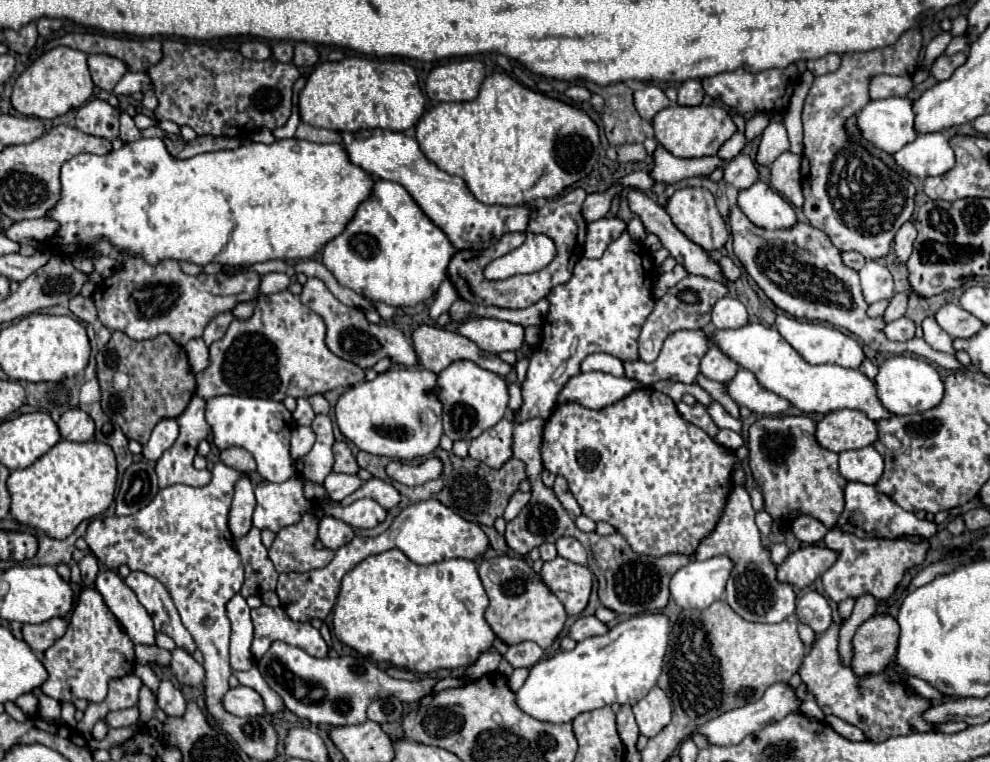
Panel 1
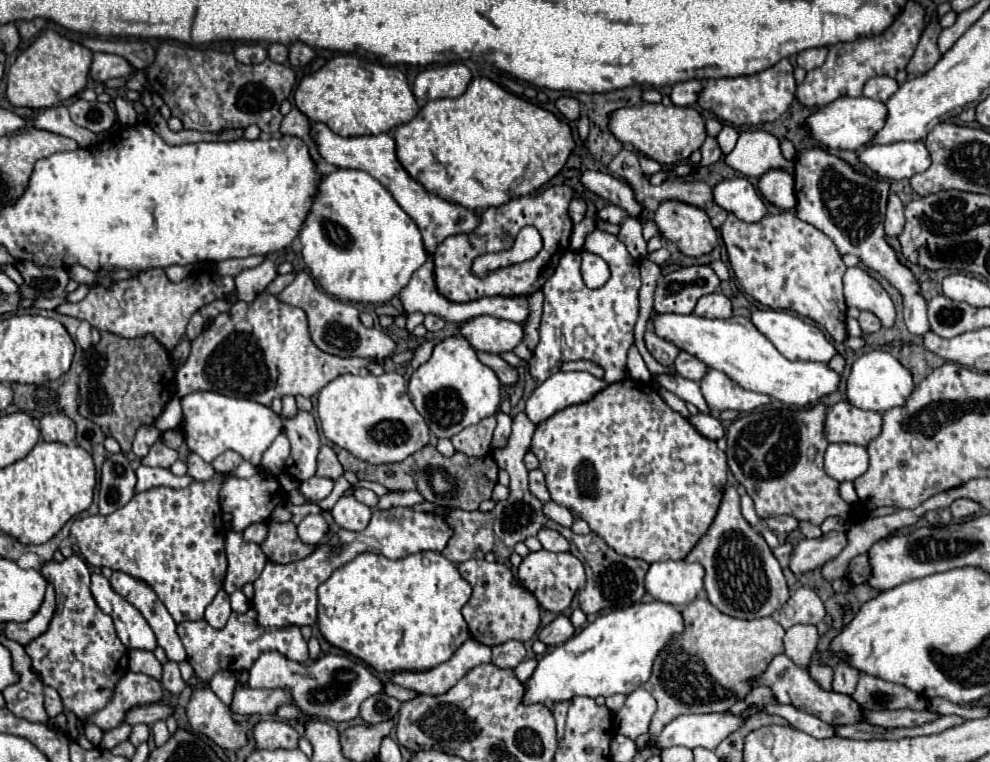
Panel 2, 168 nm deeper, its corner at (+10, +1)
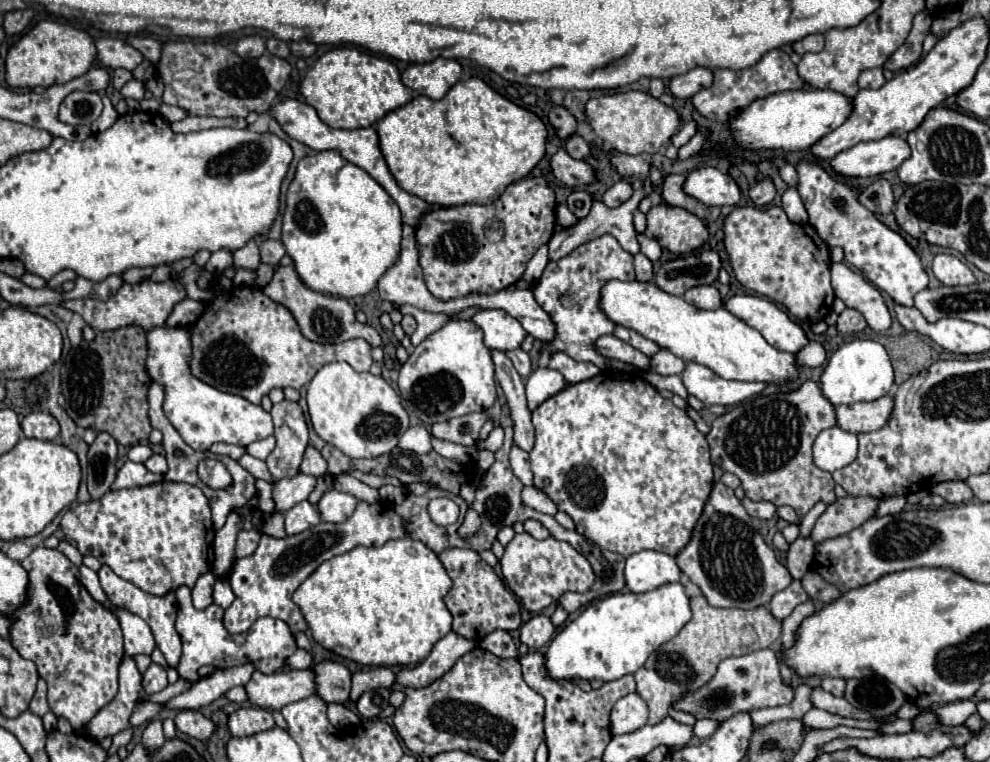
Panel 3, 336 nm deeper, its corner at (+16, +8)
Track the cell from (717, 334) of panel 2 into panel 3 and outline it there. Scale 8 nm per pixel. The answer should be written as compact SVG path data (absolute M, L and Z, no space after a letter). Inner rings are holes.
M608 280L600 290L600 310L614 324L642 334L660 348L668 348L684 362L704 364L726 380L784 384L786 380L796 378L794 356L772 348L758 330L732 316L726 308L700 310L684 302L684 298L656 288L654 282Z

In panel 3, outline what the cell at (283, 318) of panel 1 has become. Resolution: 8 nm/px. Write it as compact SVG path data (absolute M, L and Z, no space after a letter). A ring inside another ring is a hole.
M234 286L228 292L216 296L210 306L204 310L204 314L196 320L196 324L190 328L192 332L192 374L200 378L202 382L222 390L230 392L236 396L246 398L252 404L260 404L262 396L268 394L272 388L302 388L306 386L312 376L328 362L338 362L344 360L348 362L356 372L366 372L372 366L372 356L370 356L370 344L366 340L346 340L340 344L318 344L302 336L294 316L290 314L288 308L282 304L270 300L264 296L258 288L250 286Z

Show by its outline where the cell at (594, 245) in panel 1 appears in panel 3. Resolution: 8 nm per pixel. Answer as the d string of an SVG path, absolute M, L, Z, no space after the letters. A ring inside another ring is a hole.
M620 180L620 182L616 182L612 188L608 188L608 192L604 194L602 202L604 202L606 206L610 206L610 208L616 208L616 206L620 206L622 202L626 202L630 196L632 196L632 184L626 182L626 180Z

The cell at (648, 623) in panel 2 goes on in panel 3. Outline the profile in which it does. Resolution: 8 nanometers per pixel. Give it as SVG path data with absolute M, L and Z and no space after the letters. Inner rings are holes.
M680 582L664 584L644 594L628 592L628 594L612 594L606 598L600 598L592 602L584 612L580 612L578 618L568 622L560 634L556 634L546 654L548 674L552 678L564 678L564 680L582 678L582 680L602 680L602 682L618 680L624 674L634 674L646 662L652 650L672 640L680 632L680 628L690 620L690 616L692 616L690 600Z

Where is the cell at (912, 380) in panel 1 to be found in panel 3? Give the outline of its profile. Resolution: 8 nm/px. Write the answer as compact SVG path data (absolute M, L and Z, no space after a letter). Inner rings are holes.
M852 340L840 346L826 362L824 372L820 376L820 390L824 398L828 398L834 406L866 402L886 396L894 386L894 370L888 358L888 352L882 344L874 340Z

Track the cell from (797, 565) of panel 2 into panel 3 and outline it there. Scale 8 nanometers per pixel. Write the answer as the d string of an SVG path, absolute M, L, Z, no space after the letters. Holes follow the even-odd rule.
M844 496L836 498L824 514L816 520L816 526L812 530L814 542L824 542L828 538L842 536L860 524L864 524L868 518L874 516L880 500L872 496Z

